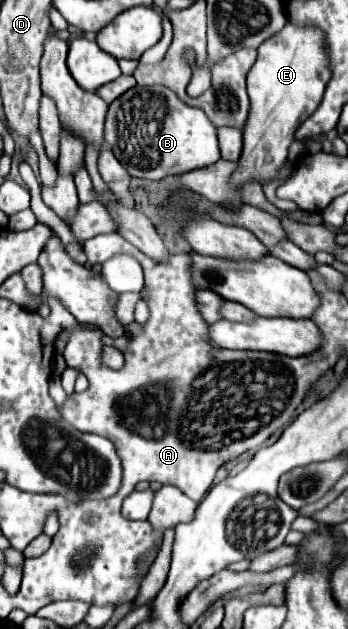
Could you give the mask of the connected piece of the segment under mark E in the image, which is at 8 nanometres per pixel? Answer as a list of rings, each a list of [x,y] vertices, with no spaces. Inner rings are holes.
[[[288,23],[282,33],[276,33],[258,47],[258,59],[248,71],[250,117],[244,127],[244,149],[238,171],[232,177],[234,183],[244,183],[248,179],[262,181],[278,173],[278,165],[284,165],[288,157],[288,147],[294,141],[296,129],[322,101],[328,79],[328,51],[320,29],[294,27]]]

